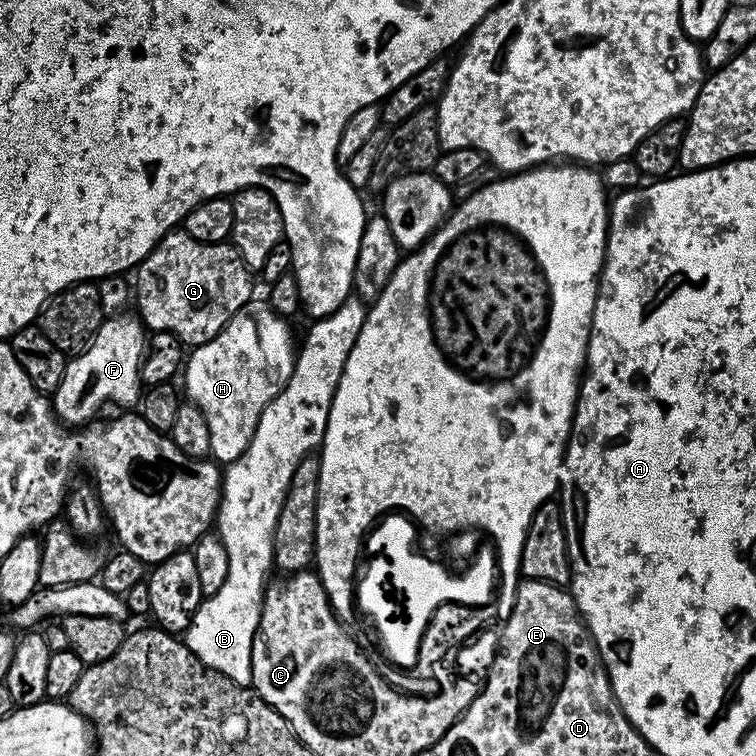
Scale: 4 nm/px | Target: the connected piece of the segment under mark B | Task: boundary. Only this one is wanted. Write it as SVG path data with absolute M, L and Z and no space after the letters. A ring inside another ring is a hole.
M234 562L234 568L229 568L222 588L213 596L204 596L196 608L196 612L191 616L191 620L183 633L184 645L197 656L208 668L213 668L216 672L221 672L228 680L233 680L238 685L248 686L252 683L252 647L254 646L254 634L262 628L260 618L265 615L266 603L266 582L260 576L258 570L254 568L240 568L242 564ZM246 584L254 584L252 594L246 594Z

